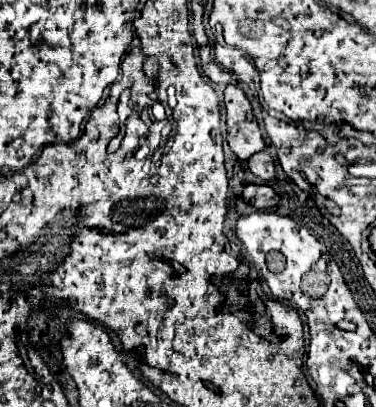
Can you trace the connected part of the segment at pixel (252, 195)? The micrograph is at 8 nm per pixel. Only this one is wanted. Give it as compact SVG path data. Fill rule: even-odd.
M247 184L243 190L243 200L257 210L269 210L269 208L277 206L279 194L267 184L261 184L261 186L259 184Z

